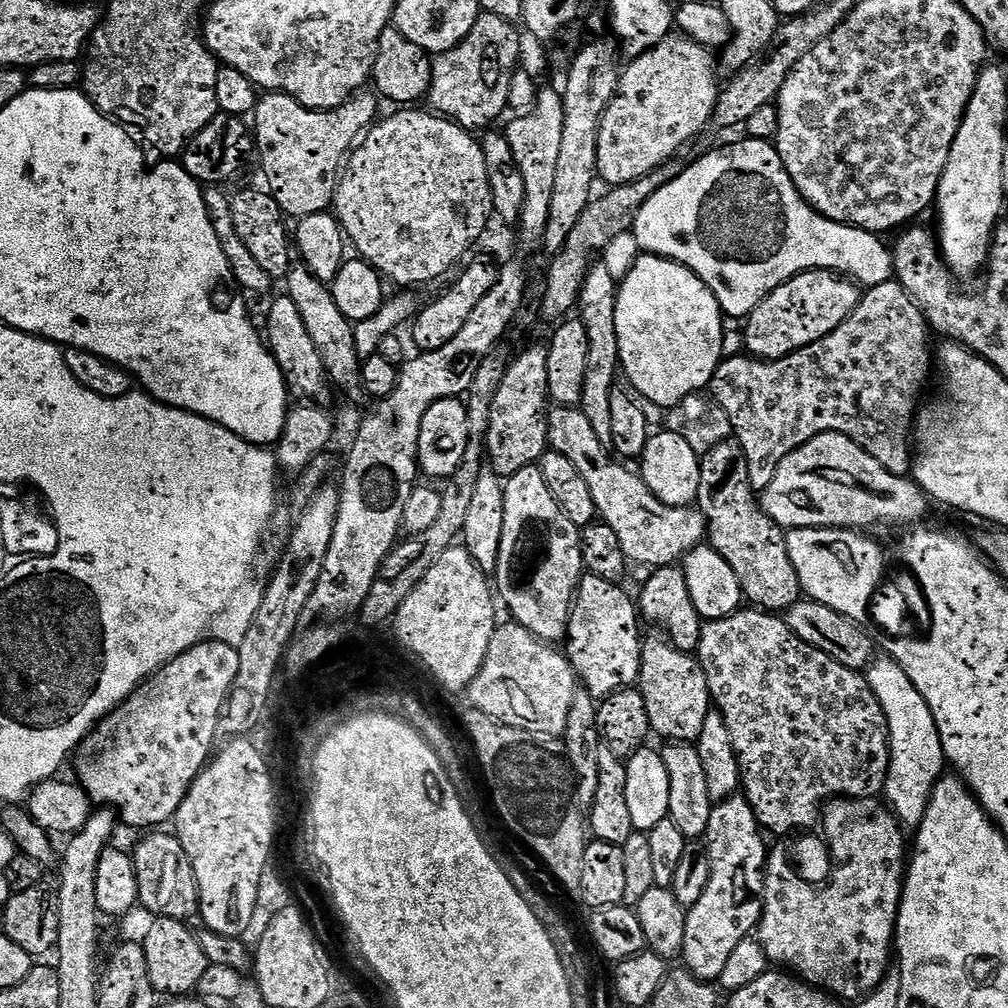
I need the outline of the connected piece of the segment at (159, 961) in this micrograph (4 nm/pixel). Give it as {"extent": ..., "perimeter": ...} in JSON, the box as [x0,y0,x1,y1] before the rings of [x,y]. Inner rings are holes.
{"extent":[142,916,210,998],"perimeter":[[[162,916],[151,922],[153,924],[142,937],[142,943],[146,954],[146,970],[150,974],[154,990],[164,998],[184,998],[195,993],[204,975],[210,971],[208,959],[206,954],[202,954],[196,932],[188,929],[189,925],[183,920]]]}

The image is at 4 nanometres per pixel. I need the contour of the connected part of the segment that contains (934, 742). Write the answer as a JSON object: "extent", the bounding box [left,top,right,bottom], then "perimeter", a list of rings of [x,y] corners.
{"extent":[867,659,946,829],"perimeter":[[[895,659],[880,660],[867,669],[868,685],[874,690],[888,723],[888,744],[892,747],[892,761],[888,767],[888,778],[884,783],[883,795],[888,796],[887,803],[891,811],[905,829],[920,827],[922,818],[928,809],[932,792],[940,777],[945,775],[946,761],[944,747],[934,722],[934,714],[924,695],[916,689],[914,682],[902,670]]]}

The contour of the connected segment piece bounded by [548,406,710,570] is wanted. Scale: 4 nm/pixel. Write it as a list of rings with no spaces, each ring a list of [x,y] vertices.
[[[556,406],[548,414],[548,442],[551,451],[558,454],[566,454],[570,462],[574,462],[574,467],[582,478],[586,478],[586,486],[590,486],[590,494],[594,497],[594,506],[599,519],[610,526],[618,536],[621,549],[627,559],[634,565],[649,564],[649,569],[667,568],[683,561],[684,557],[690,552],[695,552],[697,548],[705,543],[710,529],[708,521],[705,520],[703,511],[695,507],[690,508],[671,508],[666,506],[649,490],[643,476],[632,472],[627,463],[621,462],[604,445],[605,441],[590,426],[590,418],[586,418],[583,410],[576,406]]]

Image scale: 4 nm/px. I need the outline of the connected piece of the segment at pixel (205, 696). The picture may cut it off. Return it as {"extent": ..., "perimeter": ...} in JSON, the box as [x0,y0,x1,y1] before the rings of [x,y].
{"extent":[75,638,240,830],"perimeter":[[[211,638],[205,639],[203,642],[195,644],[190,650],[178,654],[169,664],[165,664],[156,675],[149,676],[120,707],[113,710],[108,717],[100,721],[100,723],[93,728],[91,736],[80,745],[78,755],[75,757],[75,760],[77,759],[76,772],[80,775],[79,787],[86,793],[93,805],[115,810],[118,813],[119,819],[123,821],[123,823],[125,820],[132,828],[148,828],[144,830],[152,830],[157,826],[164,826],[167,820],[169,823],[169,821],[175,817],[176,811],[182,806],[182,802],[186,798],[190,786],[196,781],[197,776],[204,771],[206,765],[209,763],[210,757],[213,755],[212,743],[218,740],[220,715],[224,709],[225,702],[228,700],[230,690],[234,686],[234,678],[238,678],[239,665],[240,649],[237,645],[227,644],[221,640],[214,640]]]}

